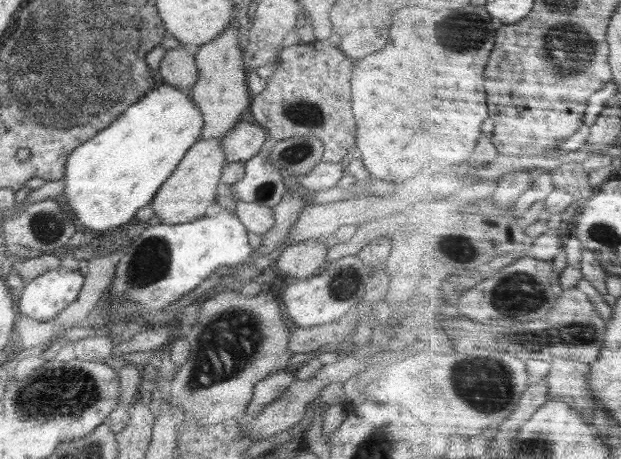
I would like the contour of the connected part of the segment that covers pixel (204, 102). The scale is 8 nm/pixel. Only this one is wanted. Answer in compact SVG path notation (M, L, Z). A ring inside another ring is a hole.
M235 19L224 32L218 34L212 42L194 50L199 78L189 91L202 114L202 133L200 140L215 139L224 136L241 120L244 110L250 106L252 93L247 85L246 64L243 62L239 44L240 23Z

